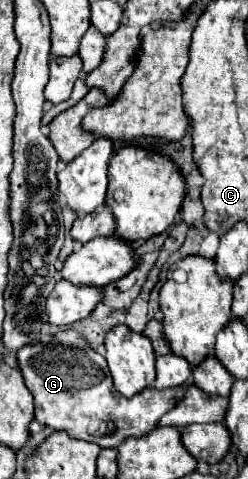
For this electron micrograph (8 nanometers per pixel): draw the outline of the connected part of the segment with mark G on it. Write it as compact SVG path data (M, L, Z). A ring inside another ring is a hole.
M75 330L57 332L47 342L25 346L17 358L25 384L35 398L35 420L53 430L65 430L75 438L97 442L101 448L117 448L131 436L149 434L157 424L185 428L193 422L223 422L225 410L229 408L229 398L209 396L197 386L189 390L189 384L165 390L151 386L133 398L125 398L115 390L109 392L109 374L103 372L107 360L91 350Z

